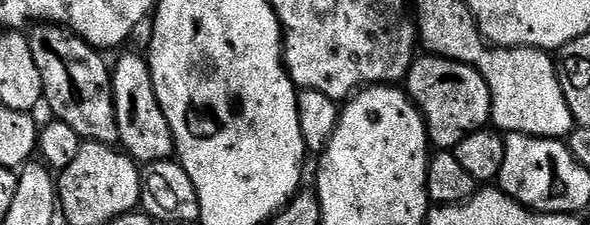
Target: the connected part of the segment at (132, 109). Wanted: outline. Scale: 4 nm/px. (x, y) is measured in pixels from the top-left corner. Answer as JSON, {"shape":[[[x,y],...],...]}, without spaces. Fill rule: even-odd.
{"shape":[[[129,51],[111,69],[113,79],[113,102],[117,108],[120,148],[138,163],[167,161],[174,156],[173,132],[159,107],[155,87],[151,79],[148,60],[140,52]]]}

